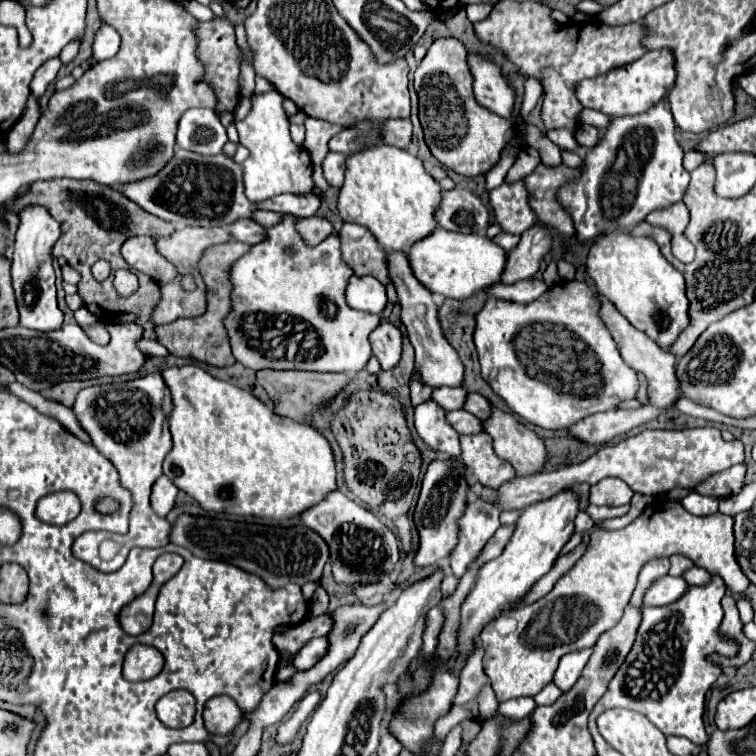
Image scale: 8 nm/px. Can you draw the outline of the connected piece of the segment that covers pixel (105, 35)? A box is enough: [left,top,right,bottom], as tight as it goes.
[94,26,120,60]

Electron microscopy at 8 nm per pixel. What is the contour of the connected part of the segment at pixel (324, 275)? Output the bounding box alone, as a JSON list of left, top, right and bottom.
[226,216,380,374]

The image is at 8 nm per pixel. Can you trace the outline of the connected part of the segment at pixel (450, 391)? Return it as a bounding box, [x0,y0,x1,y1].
[432,386,468,410]

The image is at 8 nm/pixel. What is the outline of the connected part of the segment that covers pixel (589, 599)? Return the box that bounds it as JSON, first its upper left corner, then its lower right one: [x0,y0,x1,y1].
[482,500,750,702]

